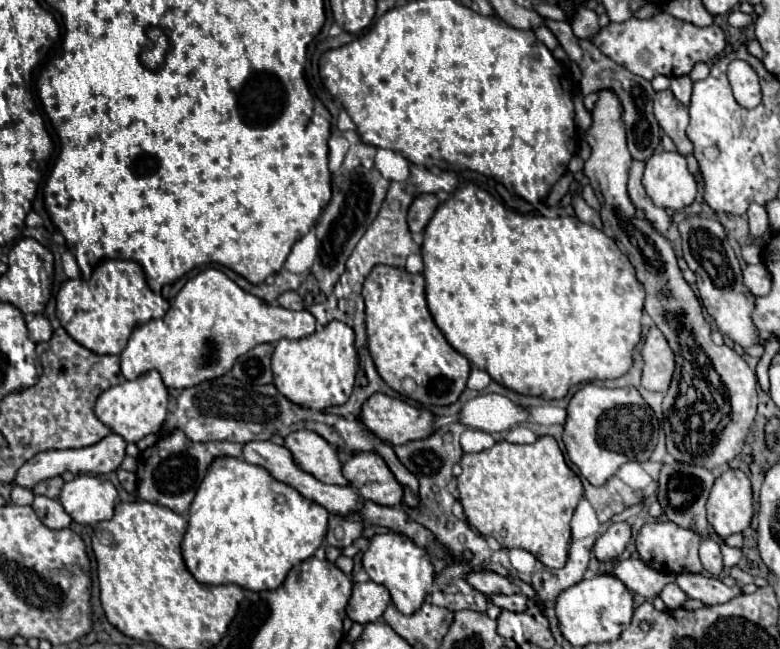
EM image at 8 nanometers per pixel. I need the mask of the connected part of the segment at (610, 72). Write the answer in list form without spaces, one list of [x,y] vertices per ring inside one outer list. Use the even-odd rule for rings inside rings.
[[[543,19],[543,25],[547,25],[551,29],[551,33],[559,39],[561,47],[567,51],[569,59],[573,59],[575,63],[579,63],[581,71],[583,71],[583,79],[581,79],[581,93],[589,95],[591,93],[591,77],[599,77],[601,79],[601,87],[605,89],[613,89],[617,93],[617,97],[623,103],[623,121],[627,127],[627,145],[629,151],[633,155],[633,159],[641,159],[647,161],[659,147],[661,143],[661,129],[659,123],[653,115],[653,97],[655,91],[651,87],[651,83],[631,71],[627,71],[625,67],[619,67],[613,59],[607,59],[607,55],[603,55],[591,41],[587,39],[579,39],[575,37],[571,23],[569,21],[553,21],[553,19]]]

